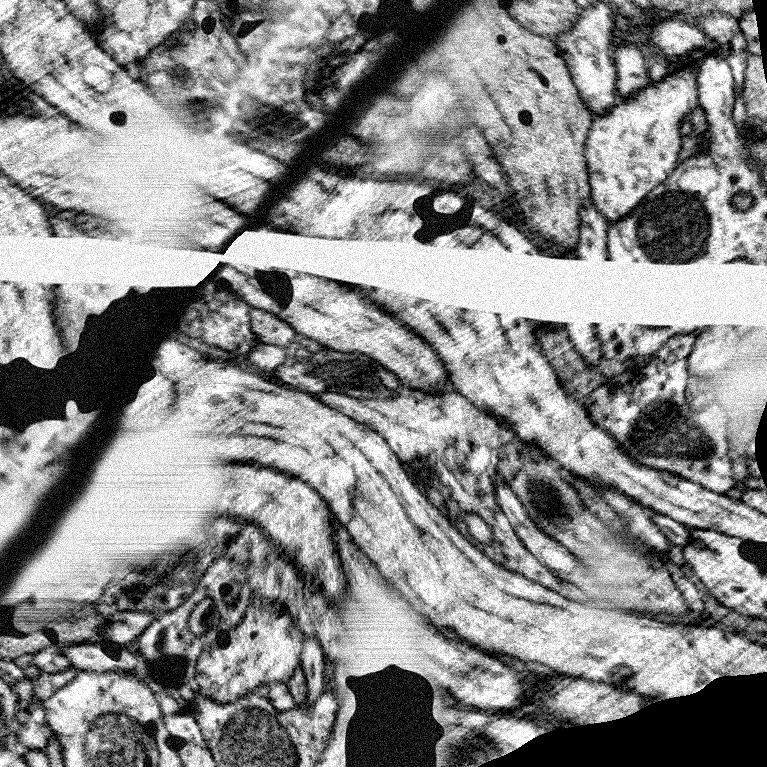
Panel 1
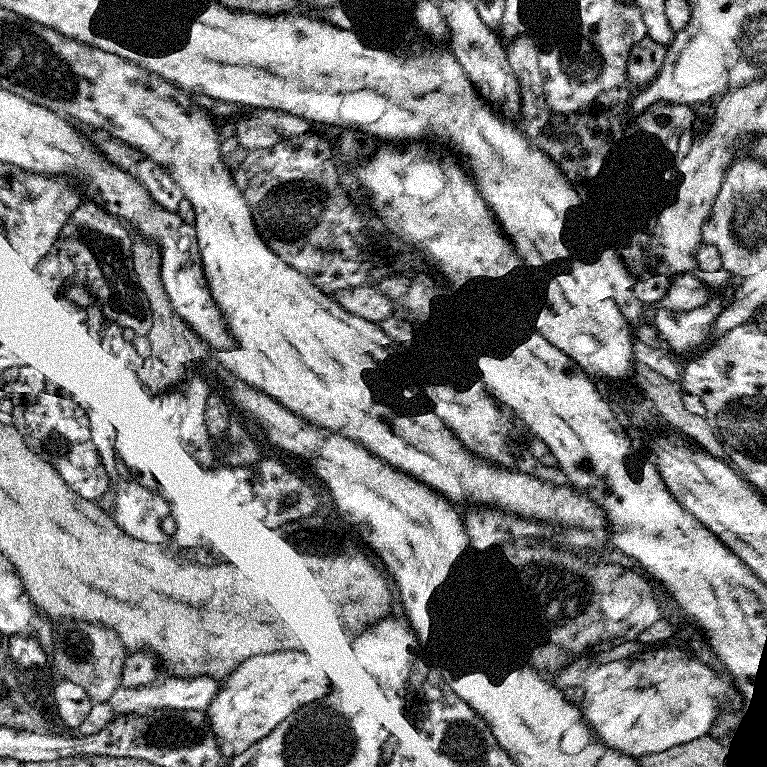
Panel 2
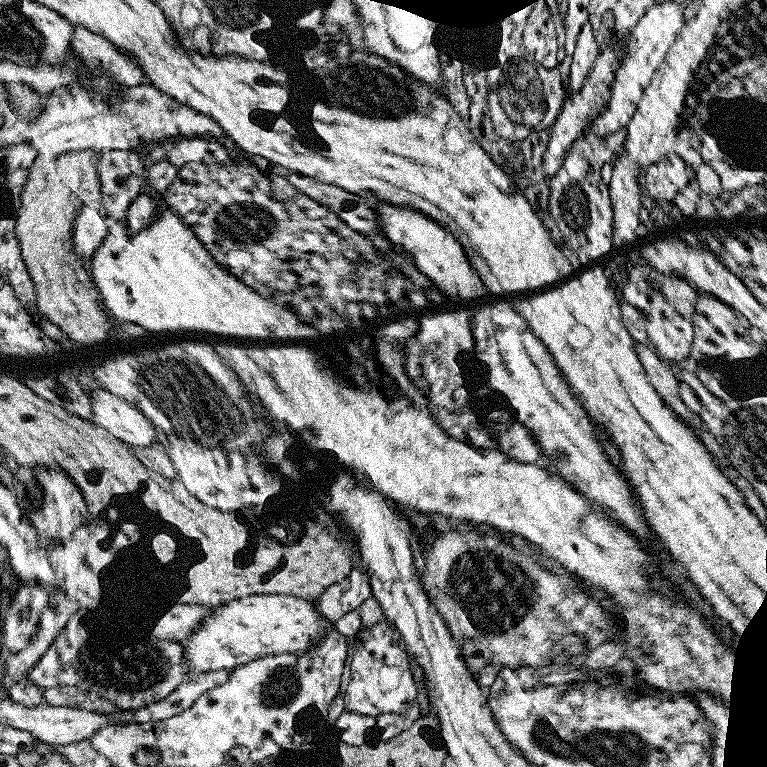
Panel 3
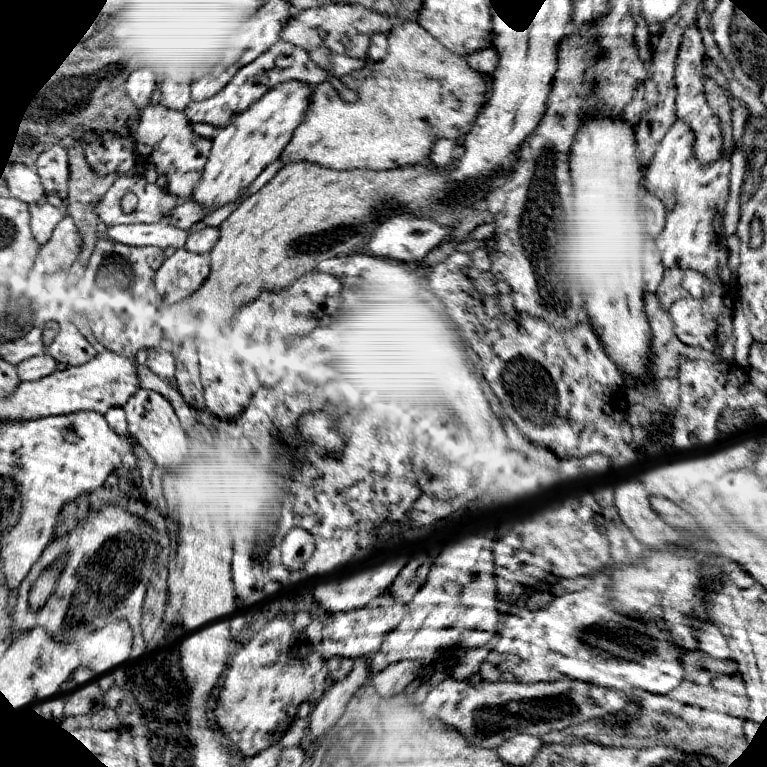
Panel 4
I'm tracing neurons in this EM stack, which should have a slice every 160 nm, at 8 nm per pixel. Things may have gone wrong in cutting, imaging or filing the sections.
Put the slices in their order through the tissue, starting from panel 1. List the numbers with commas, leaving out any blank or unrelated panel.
1, 2, 3, 4

